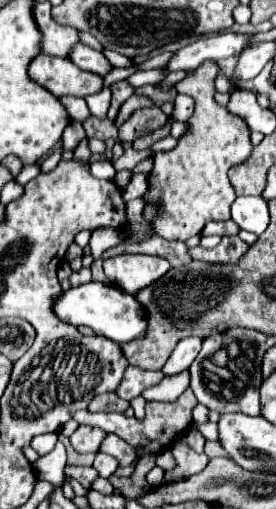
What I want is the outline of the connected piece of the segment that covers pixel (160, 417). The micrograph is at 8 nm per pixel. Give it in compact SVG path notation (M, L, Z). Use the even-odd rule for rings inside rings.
M187 388L179 400L173 402L147 402L147 414L143 420L137 418L127 418L125 414L115 414L115 412L99 412L93 414L89 410L79 410L73 418L83 424L83 426L93 426L93 428L101 428L105 432L115 432L117 436L121 436L123 440L127 440L135 452L137 452L137 460L141 460L143 456L155 456L167 448L171 448L191 426L193 426L193 408L197 406L197 398L193 394L191 388Z

